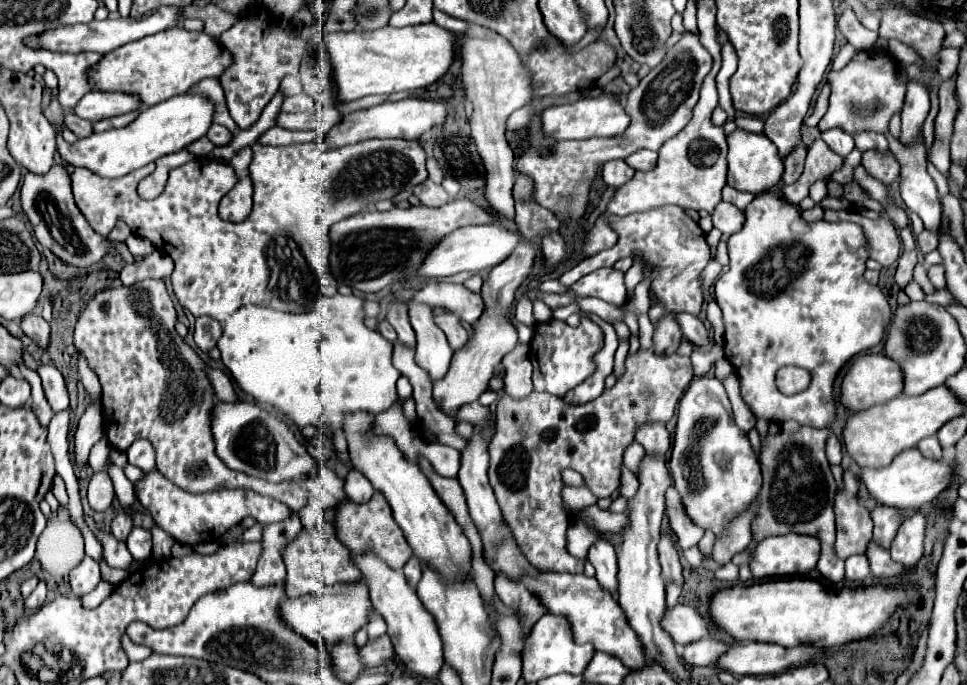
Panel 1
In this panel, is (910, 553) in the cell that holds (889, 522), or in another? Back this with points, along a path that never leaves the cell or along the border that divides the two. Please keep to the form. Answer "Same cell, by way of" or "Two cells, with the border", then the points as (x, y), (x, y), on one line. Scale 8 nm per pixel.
Two cells, with the border (889, 551), (891, 549), (891, 544), (893, 543), (894, 537), (897, 535), (898, 529), (901, 527), (901, 524), (905, 523), (905, 520), (907, 519)

